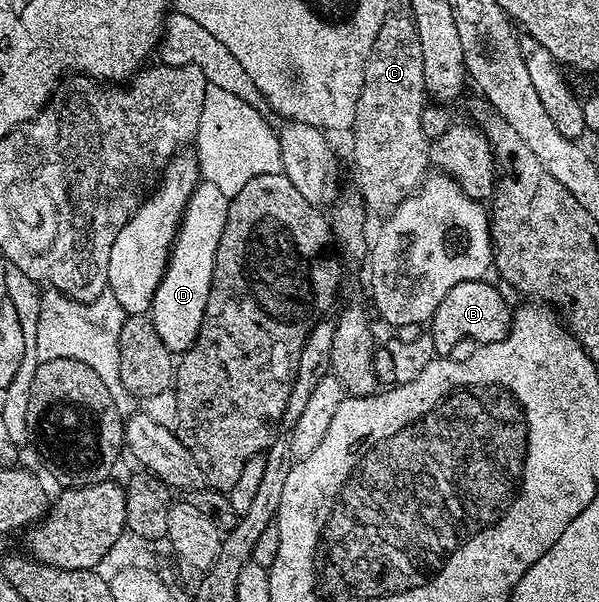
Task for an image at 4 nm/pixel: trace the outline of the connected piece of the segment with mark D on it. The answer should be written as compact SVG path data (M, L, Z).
M202 179L181 215L177 239L173 242L171 255L165 265L165 277L155 290L151 309L151 319L159 338L163 338L169 351L174 354L186 352L201 329L215 270L215 250L219 250L223 226L227 226L230 199L226 192L215 186L215 182Z

